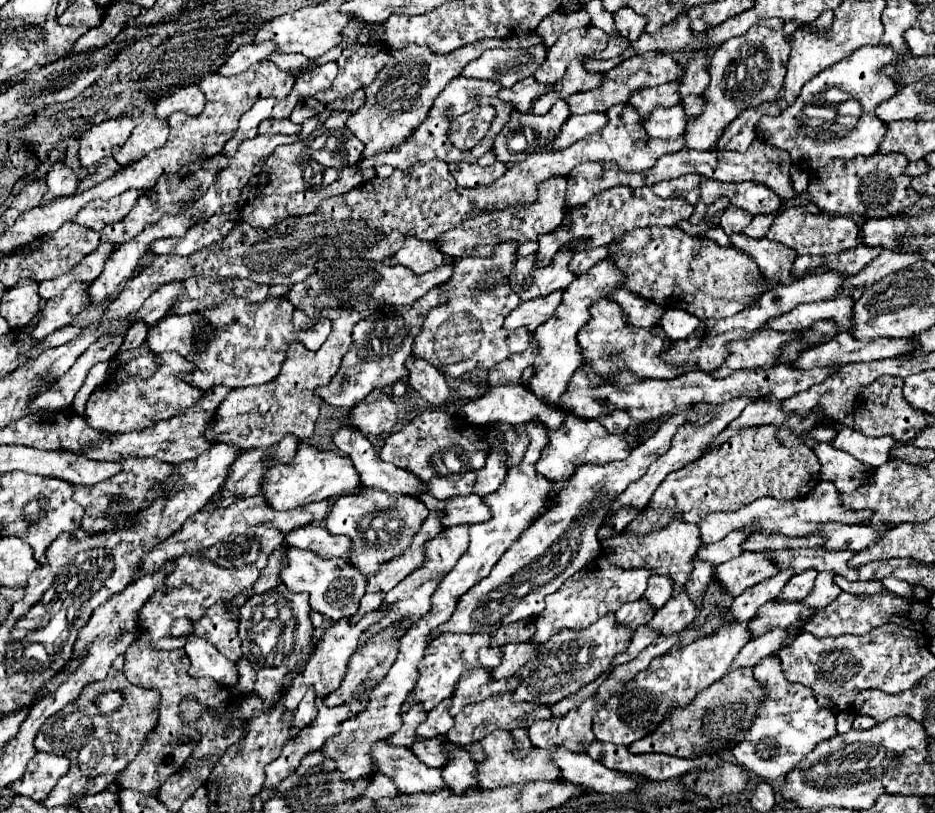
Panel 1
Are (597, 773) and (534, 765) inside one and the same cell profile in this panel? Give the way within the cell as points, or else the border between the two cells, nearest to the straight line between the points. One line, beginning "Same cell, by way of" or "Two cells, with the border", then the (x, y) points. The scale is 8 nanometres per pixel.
Two cells, with the border (550, 751), (553, 757), (553, 762), (560, 768), (564, 781)

